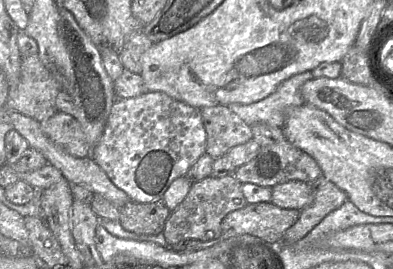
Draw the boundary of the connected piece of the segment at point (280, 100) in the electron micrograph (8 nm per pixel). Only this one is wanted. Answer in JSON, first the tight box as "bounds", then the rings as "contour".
{"bounds":[227,71,312,128],"contour":[[[311,71],[299,73],[283,81],[273,93],[260,101],[251,104],[231,103],[227,106],[249,126],[261,122],[282,128],[286,109],[304,104],[301,88],[312,78]]]}

